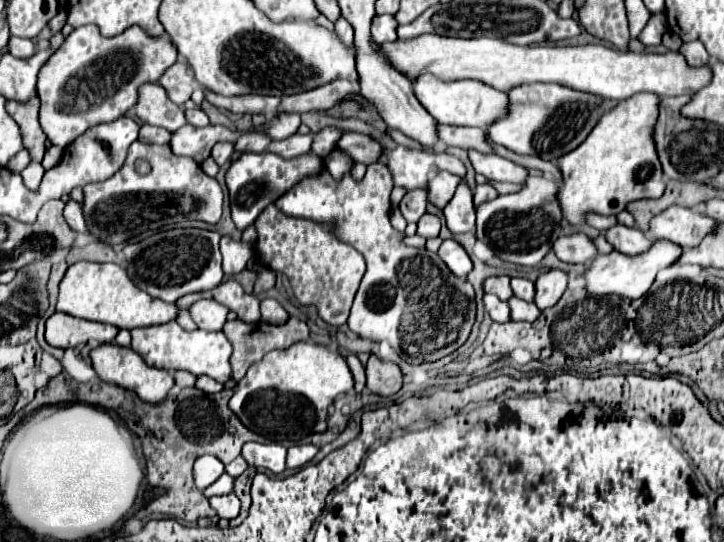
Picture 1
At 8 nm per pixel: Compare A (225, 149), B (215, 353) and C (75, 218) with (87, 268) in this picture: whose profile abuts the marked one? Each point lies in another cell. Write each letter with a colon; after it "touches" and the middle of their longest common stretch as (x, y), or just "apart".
A: apart
B: touches (152, 325)
C: apart

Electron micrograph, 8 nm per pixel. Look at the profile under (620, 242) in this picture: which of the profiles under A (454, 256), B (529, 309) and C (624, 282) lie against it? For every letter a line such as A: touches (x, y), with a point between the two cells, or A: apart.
A: apart
B: apart
C: touches (636, 253)

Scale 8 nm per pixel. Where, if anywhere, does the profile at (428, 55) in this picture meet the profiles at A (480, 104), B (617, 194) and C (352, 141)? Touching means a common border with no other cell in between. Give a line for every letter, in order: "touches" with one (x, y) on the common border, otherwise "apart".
A: touches (460, 79)
B: touches (638, 93)
C: apart

